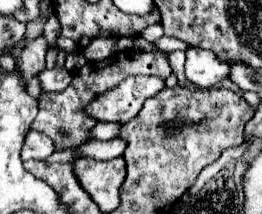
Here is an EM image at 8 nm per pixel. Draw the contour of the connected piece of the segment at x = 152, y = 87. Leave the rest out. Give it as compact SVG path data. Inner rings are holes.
M129 76L123 84L99 94L85 106L87 116L95 118L97 122L121 122L135 118L139 108L149 96L155 96L159 90L165 88L165 80L155 76Z

